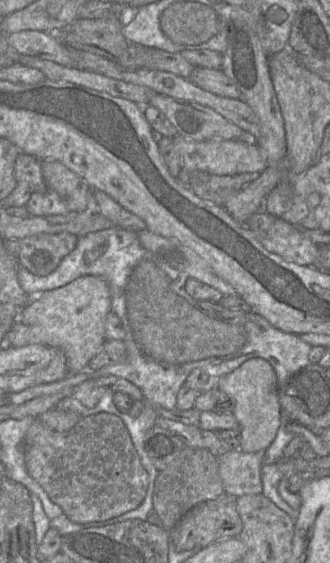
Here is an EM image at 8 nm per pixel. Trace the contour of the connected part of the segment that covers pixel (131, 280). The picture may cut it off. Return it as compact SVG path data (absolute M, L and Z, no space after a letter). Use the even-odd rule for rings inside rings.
M114 226L79 237L76 247L46 276L36 276L21 265L18 266L19 284L30 297L62 287L84 275L101 277L107 282L111 294L111 310L122 322L127 349L124 362L92 371L90 378L113 375L135 384L144 395L143 411L137 418L120 412L113 403L112 391L104 393L93 407L86 407L74 398L64 398L55 407L74 412L81 417L101 412L119 417L125 424L141 464L149 476L146 496L138 508L104 523L91 524L91 527L104 527L131 519L147 521L150 511L153 510L153 491L159 471L145 450L145 436L156 424L158 407L177 409L177 393L189 373L198 368L215 380L234 371L249 359L262 358L273 367L279 387L292 374L311 363L309 352L312 346L299 335L273 327L266 319L252 311L231 319L217 319L215 314L201 308L198 301L185 290L185 283L190 276L146 250L141 245L137 232L132 230ZM102 246L103 253L99 258L92 262L85 261L86 252Z

